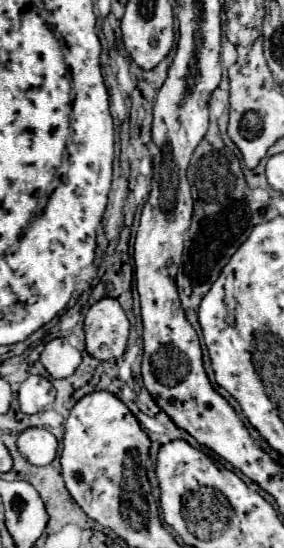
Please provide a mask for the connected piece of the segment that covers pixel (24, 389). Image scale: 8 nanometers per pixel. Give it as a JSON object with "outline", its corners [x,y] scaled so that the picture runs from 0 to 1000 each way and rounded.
{"outline":[[[106,684],[92,695],[77,695],[63,710],[63,739],[77,754],[141,754],[155,743],[183,739],[197,724],[197,710],[162,688]]]}

